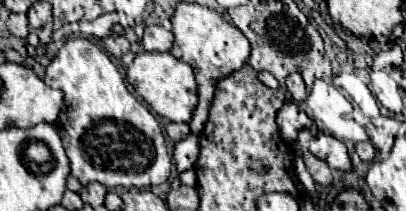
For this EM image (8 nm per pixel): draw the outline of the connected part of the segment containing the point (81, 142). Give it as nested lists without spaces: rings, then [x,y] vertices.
[[[69,38],[59,54],[51,60],[45,74],[45,84],[57,88],[65,94],[65,122],[63,132],[67,138],[65,150],[71,160],[71,174],[81,180],[83,186],[89,182],[99,182],[105,188],[131,188],[131,186],[155,186],[167,182],[171,174],[171,158],[165,146],[163,132],[155,116],[143,106],[125,86],[121,72],[109,60],[107,52],[97,48],[87,38]]]

